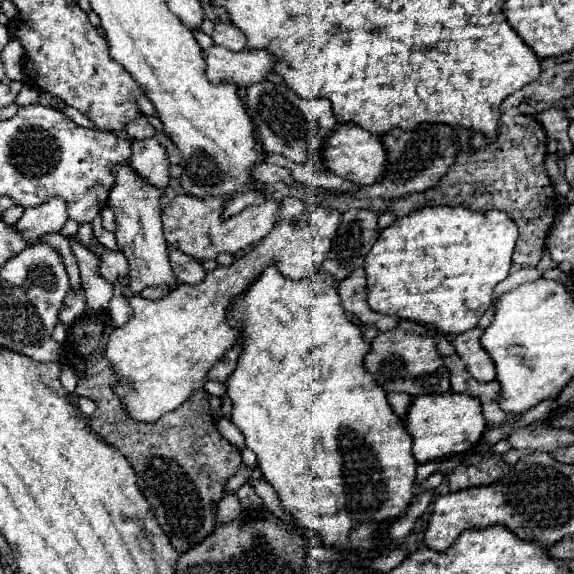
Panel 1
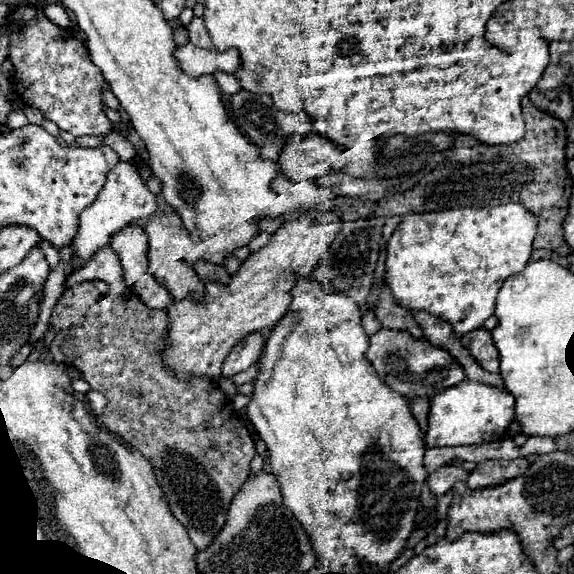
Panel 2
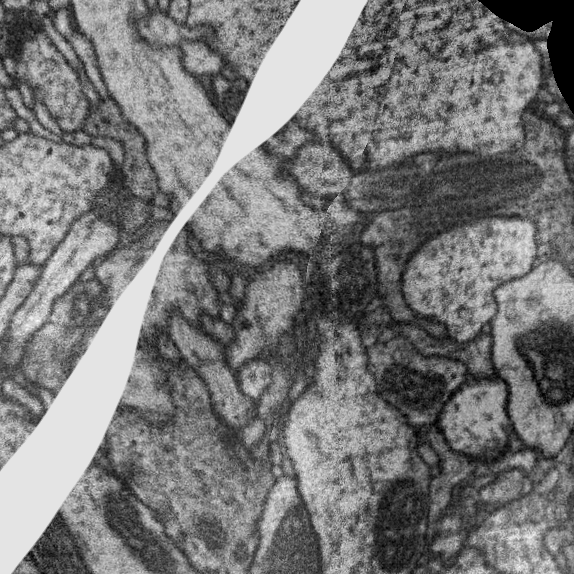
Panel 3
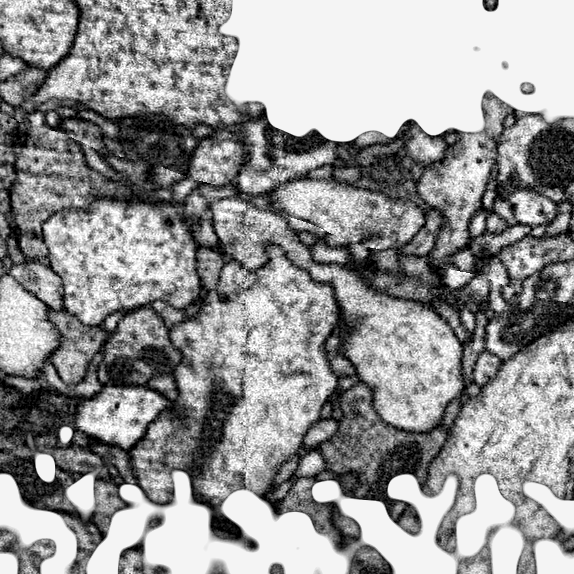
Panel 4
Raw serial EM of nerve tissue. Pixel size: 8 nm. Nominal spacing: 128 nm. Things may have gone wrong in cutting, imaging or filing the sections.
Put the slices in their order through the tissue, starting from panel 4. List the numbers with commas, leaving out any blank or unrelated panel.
4, 1, 2, 3

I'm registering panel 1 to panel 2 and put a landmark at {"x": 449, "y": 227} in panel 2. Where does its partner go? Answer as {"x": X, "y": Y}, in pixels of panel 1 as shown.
{"x": 436, "y": 237}

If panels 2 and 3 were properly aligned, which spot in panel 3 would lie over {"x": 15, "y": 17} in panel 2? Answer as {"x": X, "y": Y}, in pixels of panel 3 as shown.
{"x": 8, "y": 10}

